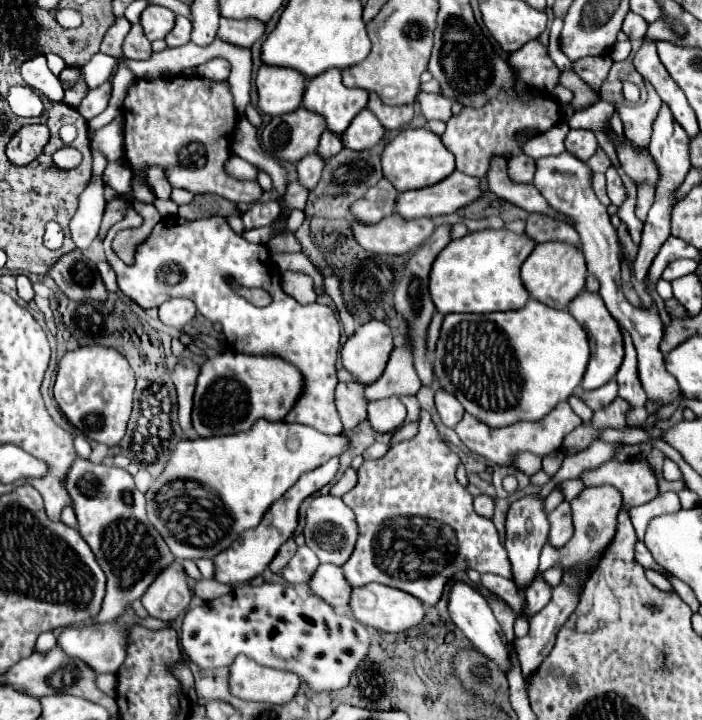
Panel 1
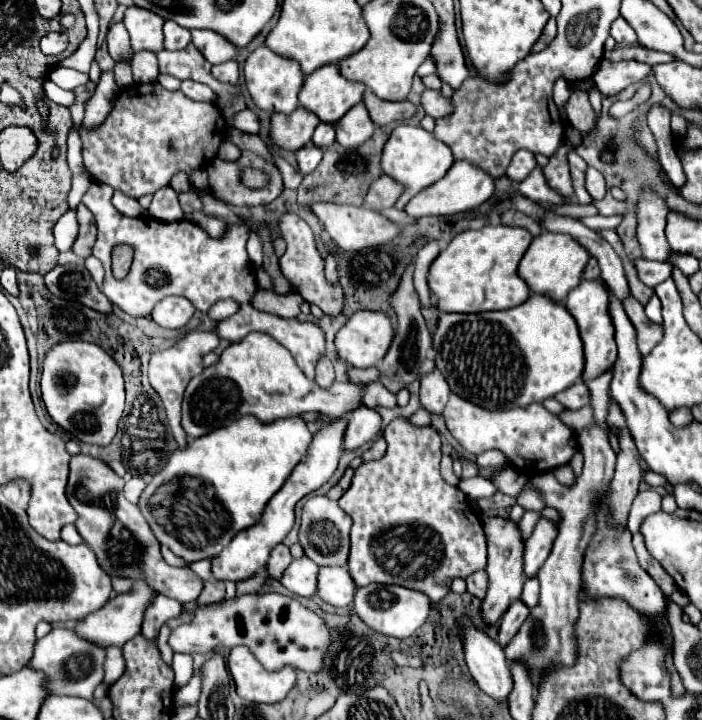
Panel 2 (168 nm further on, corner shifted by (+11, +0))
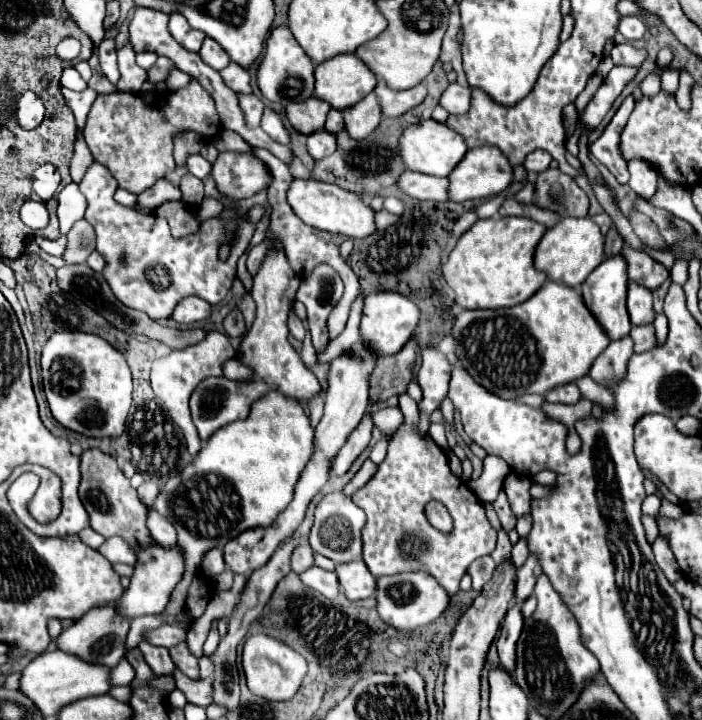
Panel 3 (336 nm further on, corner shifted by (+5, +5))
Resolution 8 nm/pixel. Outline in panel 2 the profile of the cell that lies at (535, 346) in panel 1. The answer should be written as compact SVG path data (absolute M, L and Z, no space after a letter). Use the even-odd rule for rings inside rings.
M533 293L523 305L505 311L441 315L439 327L433 335L433 347L437 349L437 369L445 375L451 391L457 391L457 395L465 395L465 399L493 411L543 403L545 399L571 387L585 367L583 341L573 315L563 303L539 293Z

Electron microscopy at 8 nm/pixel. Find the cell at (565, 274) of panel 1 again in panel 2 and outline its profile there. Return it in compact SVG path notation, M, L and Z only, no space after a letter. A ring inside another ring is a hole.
M543 231L541 235L533 237L527 253L523 255L523 259L519 263L519 277L529 285L529 289L533 293L549 295L555 301L563 303L567 299L567 293L581 283L583 269L585 269L589 257L591 257L589 251L581 243L577 243L571 235Z

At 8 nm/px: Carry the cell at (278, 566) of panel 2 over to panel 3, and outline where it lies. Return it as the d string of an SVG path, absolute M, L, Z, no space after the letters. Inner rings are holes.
M299 544L291 554L291 570L301 574L303 570L313 566L313 550L309 544Z

